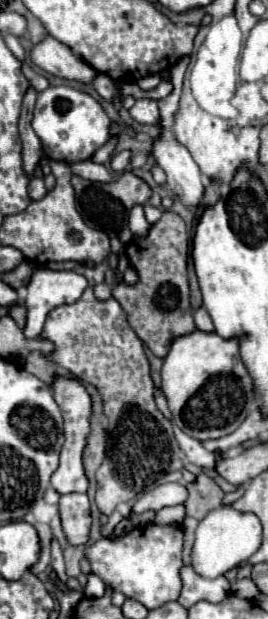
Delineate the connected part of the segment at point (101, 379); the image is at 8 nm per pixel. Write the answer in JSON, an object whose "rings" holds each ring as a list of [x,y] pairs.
{"rings":[[[87,288],[83,296],[73,304],[61,304],[53,308],[47,314],[45,328],[41,332],[41,338],[47,338],[55,344],[55,352],[51,358],[71,374],[77,374],[85,382],[93,384],[101,396],[103,396],[103,412],[109,420],[109,440],[107,440],[107,456],[103,464],[97,470],[97,506],[99,512],[105,516],[111,516],[111,512],[121,504],[133,500],[145,486],[151,486],[155,480],[163,478],[169,472],[181,470],[185,454],[181,454],[181,448],[175,440],[171,422],[159,412],[155,404],[155,386],[151,380],[149,360],[145,356],[143,342],[137,338],[137,334],[127,324],[125,312],[119,306],[115,298],[101,302],[95,298],[93,288]]]}

